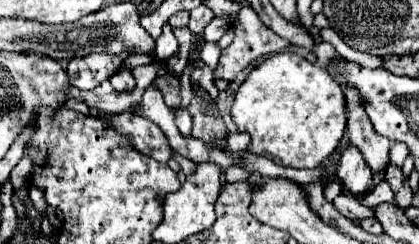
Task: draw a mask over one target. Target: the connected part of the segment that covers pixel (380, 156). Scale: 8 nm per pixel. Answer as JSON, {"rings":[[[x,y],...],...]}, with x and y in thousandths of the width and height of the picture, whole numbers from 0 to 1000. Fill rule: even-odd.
{"rings":[[[821,361],[826,426],[831,426],[831,574],[850,607],[869,615],[874,656],[883,664],[888,705],[916,697],[926,680],[926,615],[931,582],[916,557],[893,541],[883,484],[864,459],[864,426],[854,426],[854,377],[845,361]]]}

